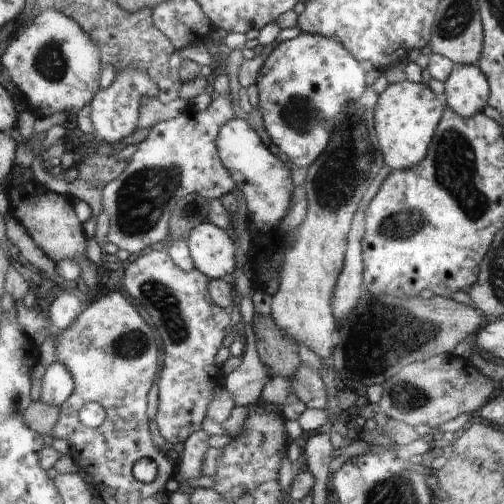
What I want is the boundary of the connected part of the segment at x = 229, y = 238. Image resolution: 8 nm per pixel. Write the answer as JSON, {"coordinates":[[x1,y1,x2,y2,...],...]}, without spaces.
{"coordinates":[[211,220,201,224,192,231,188,241,197,269,207,274,212,280,226,278,228,274,234,274,238,268,238,245,236,245,232,232,216,226]]}

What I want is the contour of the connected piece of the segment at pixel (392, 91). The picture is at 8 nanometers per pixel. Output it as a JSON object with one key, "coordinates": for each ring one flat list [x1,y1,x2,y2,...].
{"coordinates":[[404,80,390,83,378,96,376,108,377,139,386,166,392,170,406,170,419,166,429,152,434,132,444,114,442,104,424,82]]}

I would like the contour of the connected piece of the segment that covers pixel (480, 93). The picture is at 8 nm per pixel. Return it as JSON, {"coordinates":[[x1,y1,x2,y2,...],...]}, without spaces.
{"coordinates":[[455,65,444,86,446,104,462,118,472,118,484,110,488,84,485,73,478,66]]}

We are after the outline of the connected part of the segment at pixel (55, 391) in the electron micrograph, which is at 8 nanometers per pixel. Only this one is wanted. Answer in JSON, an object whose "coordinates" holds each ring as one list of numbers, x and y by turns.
{"coordinates":[[57,360,47,368,42,385,41,401,50,406,62,406,75,392,76,378,66,364]]}

